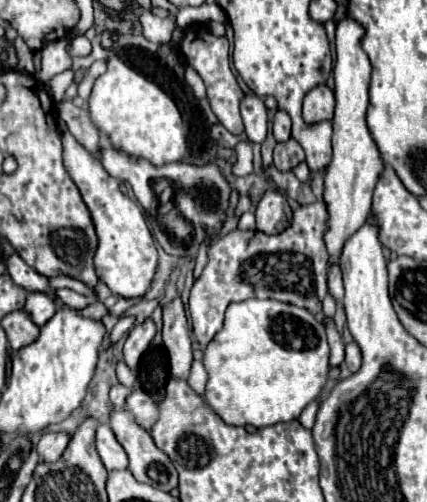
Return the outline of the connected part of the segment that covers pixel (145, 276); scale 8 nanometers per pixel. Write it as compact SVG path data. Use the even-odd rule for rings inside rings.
M58 121L58 131L62 135L64 167L70 173L72 181L76 181L76 187L80 189L82 199L88 205L96 225L98 233L98 251L94 255L96 275L100 277L100 281L108 285L108 289L114 295L126 299L144 297L152 287L152 279L158 265L158 253L140 207L118 189L118 181L106 173L102 163L72 137L64 121Z

